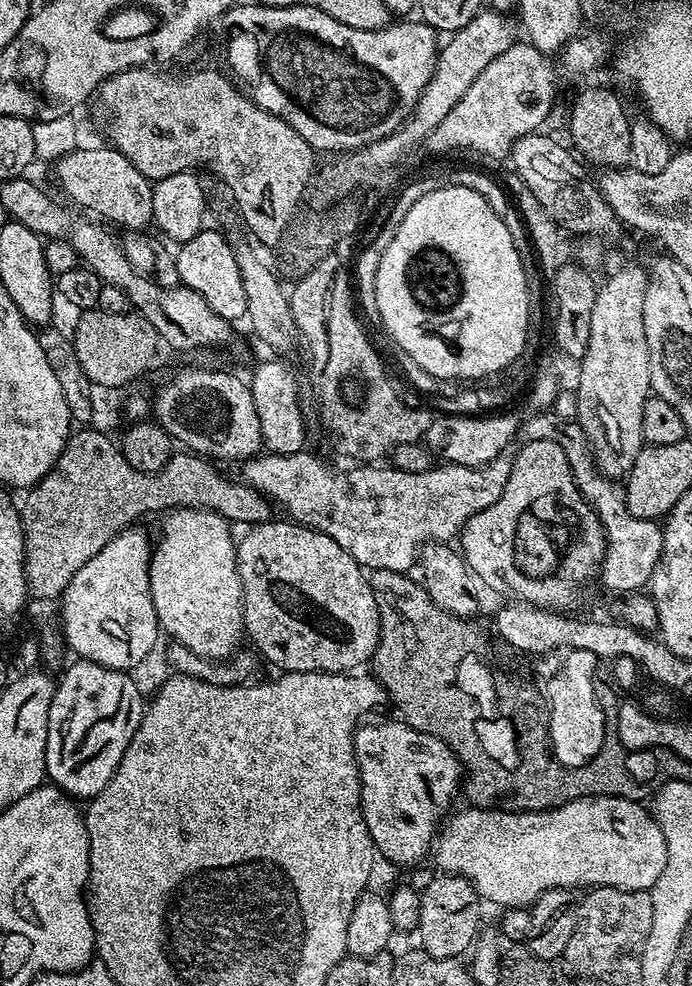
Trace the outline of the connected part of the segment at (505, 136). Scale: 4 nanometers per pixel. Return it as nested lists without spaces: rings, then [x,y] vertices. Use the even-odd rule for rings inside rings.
[[[513,42],[486,70],[482,70],[466,90],[466,94],[448,112],[448,115],[426,137],[424,148],[436,154],[468,150],[481,152],[484,156],[507,157],[514,142],[526,134],[543,129],[544,119],[552,112],[556,104],[556,68],[552,65],[553,57],[547,52],[540,52],[527,42]]]

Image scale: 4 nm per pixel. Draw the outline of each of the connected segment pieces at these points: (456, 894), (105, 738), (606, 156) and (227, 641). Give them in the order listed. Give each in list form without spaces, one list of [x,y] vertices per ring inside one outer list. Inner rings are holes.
[[[436,874],[420,892],[422,914],[420,915],[419,947],[426,954],[443,960],[454,960],[464,955],[473,947],[480,925],[480,904],[482,897],[474,885],[465,876]]]
[[[77,659],[76,664],[72,664],[64,672],[64,677],[59,677],[56,685],[56,693],[50,702],[50,710],[48,711],[48,733],[46,734],[46,776],[55,787],[61,788],[70,798],[75,798],[80,802],[87,802],[93,796],[100,795],[100,792],[110,782],[110,778],[114,774],[114,770],[118,770],[118,762],[122,762],[122,754],[126,754],[126,746],[130,746],[130,742],[134,738],[134,734],[138,730],[141,718],[144,717],[146,707],[145,697],[140,697],[140,688],[131,680],[127,671],[119,672],[113,668],[107,668],[101,664],[95,664],[89,660]]]
[[[584,88],[576,97],[572,100],[572,109],[568,112],[568,132],[572,135],[572,140],[576,143],[576,148],[589,160],[592,164],[602,164],[601,166],[607,166],[609,169],[627,169],[631,165],[631,128],[633,121],[628,118],[628,112],[624,109],[624,104],[611,92],[608,88]]]
[[[174,508],[161,520],[164,521],[160,524],[160,541],[155,541],[152,565],[148,573],[154,614],[163,635],[173,636],[171,639],[175,643],[186,646],[186,650],[202,658],[217,662],[227,661],[246,636],[242,582],[236,561],[237,541],[234,536],[232,540],[233,525],[223,520],[218,513],[205,508]]]

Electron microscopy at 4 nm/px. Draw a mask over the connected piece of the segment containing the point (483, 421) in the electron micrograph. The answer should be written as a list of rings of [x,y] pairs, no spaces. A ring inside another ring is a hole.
[[[508,410],[501,412],[504,412],[501,416],[496,416],[497,414],[437,415],[424,432],[422,443],[433,457],[441,461],[467,468],[481,468],[494,462],[494,458],[498,458],[502,450],[512,448],[514,444],[512,439],[515,441],[520,431],[521,421],[515,420]]]

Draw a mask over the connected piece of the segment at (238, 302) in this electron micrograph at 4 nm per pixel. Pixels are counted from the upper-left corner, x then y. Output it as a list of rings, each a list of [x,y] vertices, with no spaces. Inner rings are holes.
[[[201,230],[189,241],[179,245],[176,261],[181,285],[189,288],[191,292],[202,294],[202,298],[206,298],[214,314],[226,318],[229,322],[236,322],[239,316],[241,319],[245,315],[246,294],[240,273],[240,263],[236,261],[236,255],[232,252],[232,244],[224,241],[222,233]]]

